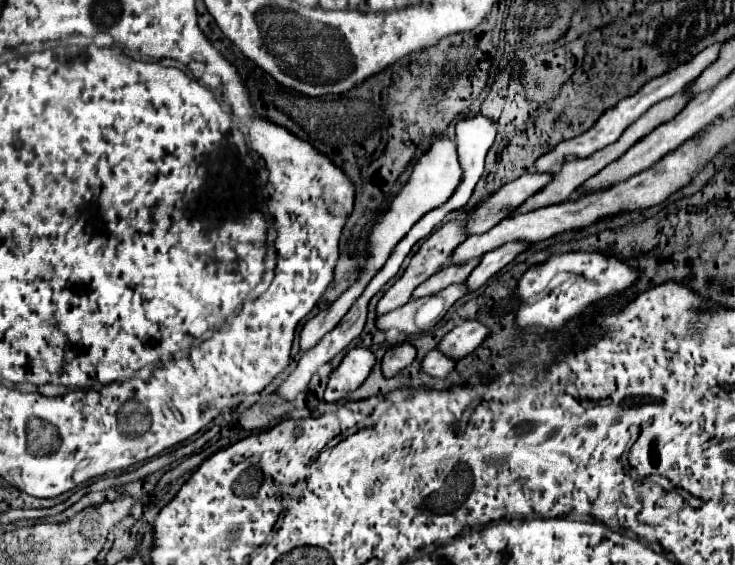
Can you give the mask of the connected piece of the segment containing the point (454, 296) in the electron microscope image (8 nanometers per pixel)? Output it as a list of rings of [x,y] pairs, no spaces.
[[[454,284],[454,286],[444,288],[444,290],[438,294],[438,298],[444,300],[444,310],[442,310],[442,314],[448,312],[448,308],[450,308],[460,296],[464,296],[464,294],[466,294],[466,286],[464,286],[464,284]]]

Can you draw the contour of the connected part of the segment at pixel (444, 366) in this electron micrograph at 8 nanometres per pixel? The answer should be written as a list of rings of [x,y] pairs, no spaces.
[[[430,350],[430,352],[422,358],[420,368],[422,368],[426,374],[430,374],[432,378],[446,378],[448,372],[454,368],[454,360],[446,358],[446,356],[444,356],[442,352],[438,352],[438,350]]]

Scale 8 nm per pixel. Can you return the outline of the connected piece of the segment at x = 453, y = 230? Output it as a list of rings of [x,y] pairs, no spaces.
[[[464,218],[450,220],[450,222],[446,222],[442,228],[438,228],[434,234],[430,234],[430,236],[422,242],[422,246],[418,248],[418,252],[412,254],[410,264],[406,266],[404,274],[402,274],[402,276],[400,276],[400,278],[398,278],[388,290],[386,290],[386,294],[380,298],[380,302],[378,302],[378,306],[376,306],[376,316],[382,316],[382,314],[392,312],[392,310],[400,308],[402,304],[406,304],[406,302],[410,300],[412,290],[414,290],[418,284],[422,284],[426,278],[430,278],[438,268],[442,268],[442,266],[448,262],[448,256],[452,254],[452,250],[454,250],[462,240],[466,240]]]

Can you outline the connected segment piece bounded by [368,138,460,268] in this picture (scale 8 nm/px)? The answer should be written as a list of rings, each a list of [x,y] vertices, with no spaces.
[[[450,138],[436,140],[430,146],[430,150],[414,164],[408,184],[394,196],[388,212],[372,228],[368,250],[370,250],[370,258],[374,260],[376,268],[384,264],[384,260],[388,258],[388,252],[392,252],[398,240],[408,232],[408,228],[412,228],[416,220],[420,220],[420,216],[424,216],[424,212],[444,204],[444,200],[452,196],[458,182],[460,182],[460,164],[458,164],[458,154],[456,154],[456,142]]]

